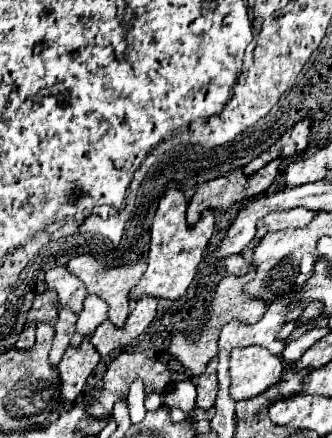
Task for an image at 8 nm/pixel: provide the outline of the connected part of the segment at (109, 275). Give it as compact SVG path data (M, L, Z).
M80 254L74 256L72 260L68 260L68 268L70 272L74 272L88 288L88 294L96 294L100 296L106 304L108 304L108 318L116 324L122 326L130 314L130 290L138 284L138 280L142 278L142 274L146 272L146 260L144 262L136 262L136 264L126 264L126 266L106 266L102 262L98 262L92 254Z

